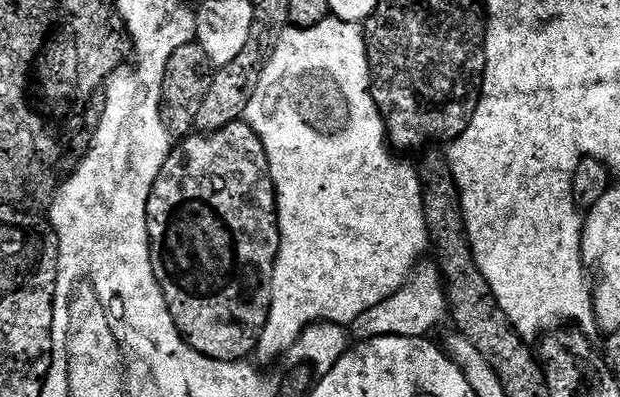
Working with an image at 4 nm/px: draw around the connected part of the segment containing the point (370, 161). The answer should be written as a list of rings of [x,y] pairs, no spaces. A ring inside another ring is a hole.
[[[328,16],[325,20],[321,20],[319,26],[313,28],[288,29],[285,34],[285,46],[286,42],[287,58],[272,56],[265,64],[265,68],[257,80],[253,100],[249,100],[249,108],[245,115],[245,120],[253,128],[253,132],[257,132],[257,136],[267,153],[269,168],[275,185],[275,203],[279,209],[279,255],[275,261],[275,271],[273,272],[271,307],[269,308],[267,323],[259,337],[257,358],[263,362],[271,362],[274,358],[281,357],[286,350],[292,349],[291,358],[293,361],[308,362],[309,365],[316,366],[319,372],[326,372],[333,369],[337,360],[341,360],[341,356],[345,356],[349,349],[346,332],[331,322],[355,322],[351,326],[351,334],[355,340],[384,338],[385,336],[427,338],[430,335],[430,330],[442,318],[448,317],[449,303],[445,283],[438,265],[431,264],[431,266],[421,267],[412,276],[411,282],[407,282],[407,277],[414,272],[419,257],[426,250],[428,253],[429,250],[427,221],[423,211],[423,190],[419,186],[418,169],[414,165],[410,166],[409,163],[402,162],[399,158],[394,158],[394,156],[399,156],[393,153],[392,147],[389,145],[387,126],[384,124],[381,112],[371,95],[371,61],[367,55],[367,35],[364,27],[358,22],[346,22],[340,18]]]

